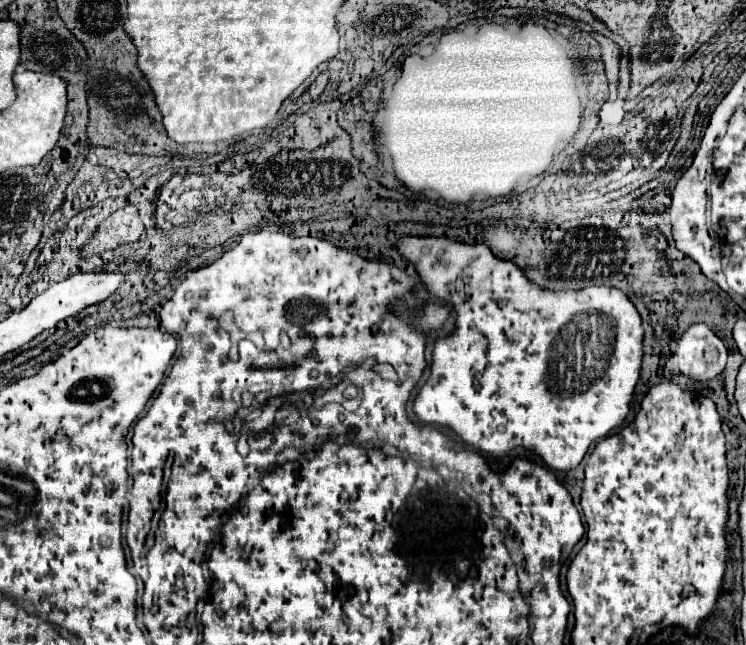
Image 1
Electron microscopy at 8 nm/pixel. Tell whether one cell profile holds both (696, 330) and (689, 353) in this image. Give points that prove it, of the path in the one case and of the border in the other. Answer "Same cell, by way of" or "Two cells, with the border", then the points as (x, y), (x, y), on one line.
Same cell, by way of (689, 345)

